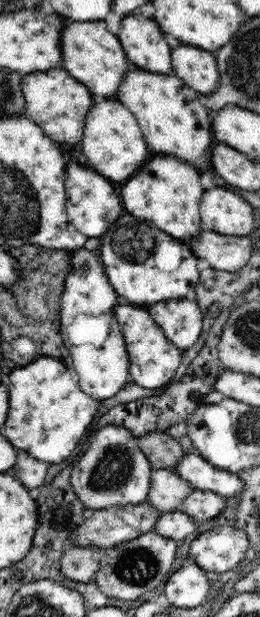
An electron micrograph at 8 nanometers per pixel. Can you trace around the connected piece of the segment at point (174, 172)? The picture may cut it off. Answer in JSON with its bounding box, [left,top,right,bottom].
[120,155,206,245]

